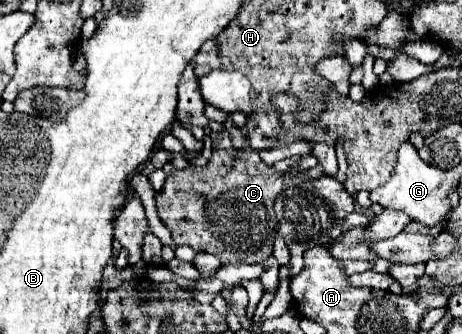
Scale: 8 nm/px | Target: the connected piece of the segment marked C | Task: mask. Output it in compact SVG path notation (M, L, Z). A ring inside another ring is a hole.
M220 130L212 134L212 156L206 166L188 166L184 170L174 170L166 176L164 188L156 194L156 208L160 220L172 232L176 244L186 244L196 252L210 252L218 256L224 264L226 262L246 262L256 264L264 262L272 254L274 236L278 232L278 222L274 214L274 200L276 196L296 182L294 176L288 172L278 172L274 166L268 166L256 150L250 146L246 148L232 148L232 140L228 130Z

